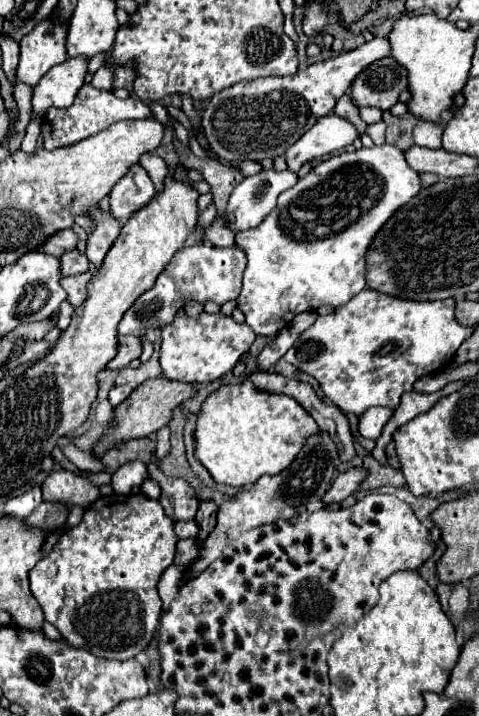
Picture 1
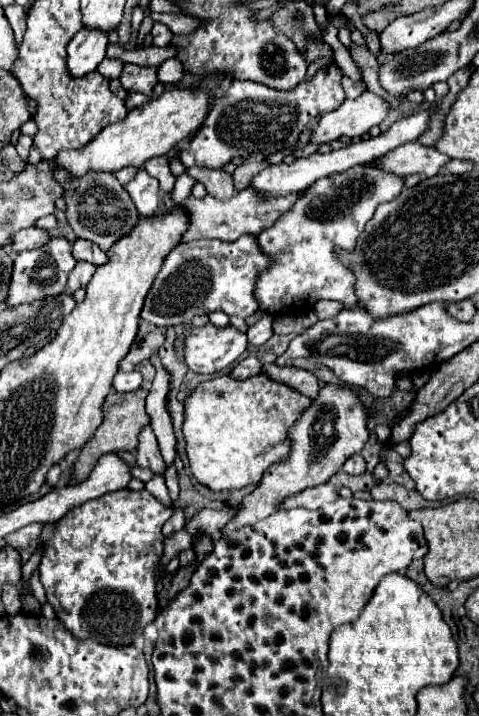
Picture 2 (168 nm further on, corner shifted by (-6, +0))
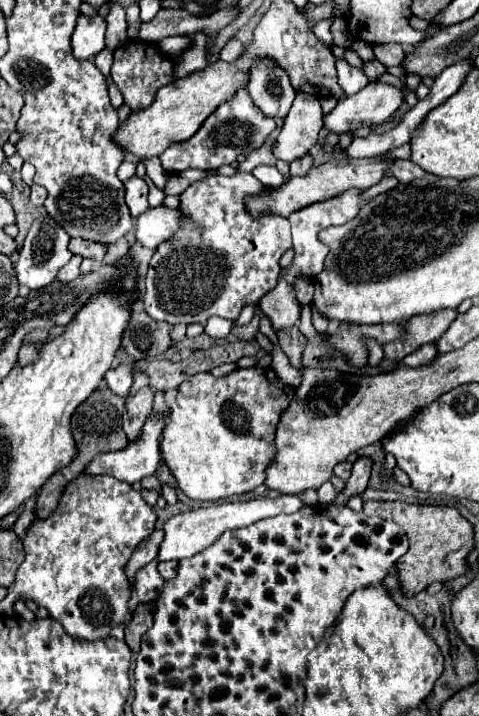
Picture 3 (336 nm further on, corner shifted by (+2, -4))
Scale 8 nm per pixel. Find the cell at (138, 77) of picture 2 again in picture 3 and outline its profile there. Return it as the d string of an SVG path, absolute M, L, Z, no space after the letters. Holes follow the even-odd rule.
M127 39L121 47L113 51L113 67L111 67L111 79L117 85L117 89L123 93L125 103L131 107L131 111L141 111L149 107L157 95L157 91L175 79L173 75L173 61L161 53L157 43L151 41L133 41Z

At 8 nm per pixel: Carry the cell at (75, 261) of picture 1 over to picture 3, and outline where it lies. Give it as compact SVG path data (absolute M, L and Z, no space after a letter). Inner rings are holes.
M71 239L69 251L83 255L83 257L89 257L89 259L95 259L95 261L103 261L107 247L103 243L89 241L89 239Z

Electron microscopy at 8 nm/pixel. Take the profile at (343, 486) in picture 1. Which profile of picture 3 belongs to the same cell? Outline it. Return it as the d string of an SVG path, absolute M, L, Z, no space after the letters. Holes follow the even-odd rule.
M283 495L281 507L275 505L273 499L269 499L269 497L259 497L259 499L253 499L253 501L247 501L247 503L223 503L223 505L211 505L211 507L205 507L205 509L197 509L197 511L179 513L163 525L165 537L161 541L157 559L159 561L187 559L187 557L195 555L197 551L201 551L203 547L209 547L209 543L213 543L217 539L217 535L221 535L223 531L231 531L231 529L237 529L237 527L251 525L251 523L265 519L265 517L271 517L275 513L295 513L299 509L303 509L303 503L297 495Z

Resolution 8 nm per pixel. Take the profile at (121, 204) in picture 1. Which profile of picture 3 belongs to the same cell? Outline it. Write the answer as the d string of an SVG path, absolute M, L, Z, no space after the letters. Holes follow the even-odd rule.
M131 177L125 181L125 203L127 203L133 219L149 209L147 191L149 191L147 183L139 177Z

